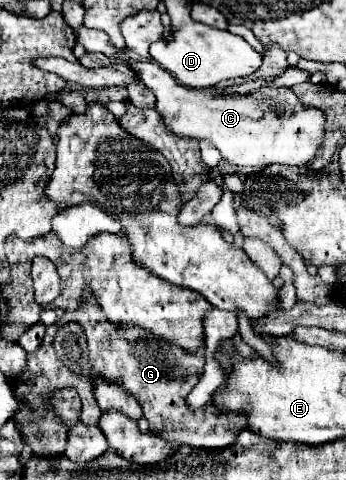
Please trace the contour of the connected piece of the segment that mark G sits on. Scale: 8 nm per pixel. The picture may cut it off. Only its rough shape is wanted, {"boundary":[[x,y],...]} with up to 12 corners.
{"boundary":[[85,291],[67,311],[95,373],[135,395],[153,435],[221,449],[245,417],[187,409],[203,351],[115,327]]}

